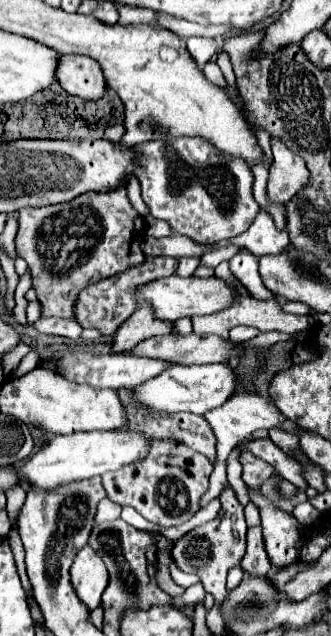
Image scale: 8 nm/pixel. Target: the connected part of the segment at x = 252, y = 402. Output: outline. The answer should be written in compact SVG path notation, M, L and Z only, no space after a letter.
M249 394L247 396L235 396L235 400L229 400L227 404L223 404L223 408L215 408L215 412L207 412L205 420L211 424L215 436L217 436L217 452L219 456L229 456L229 452L241 442L241 440L249 440L251 434L255 430L271 430L271 428L281 428L289 434L301 434L307 428L301 428L299 424L287 420L269 400L257 396L257 394Z

